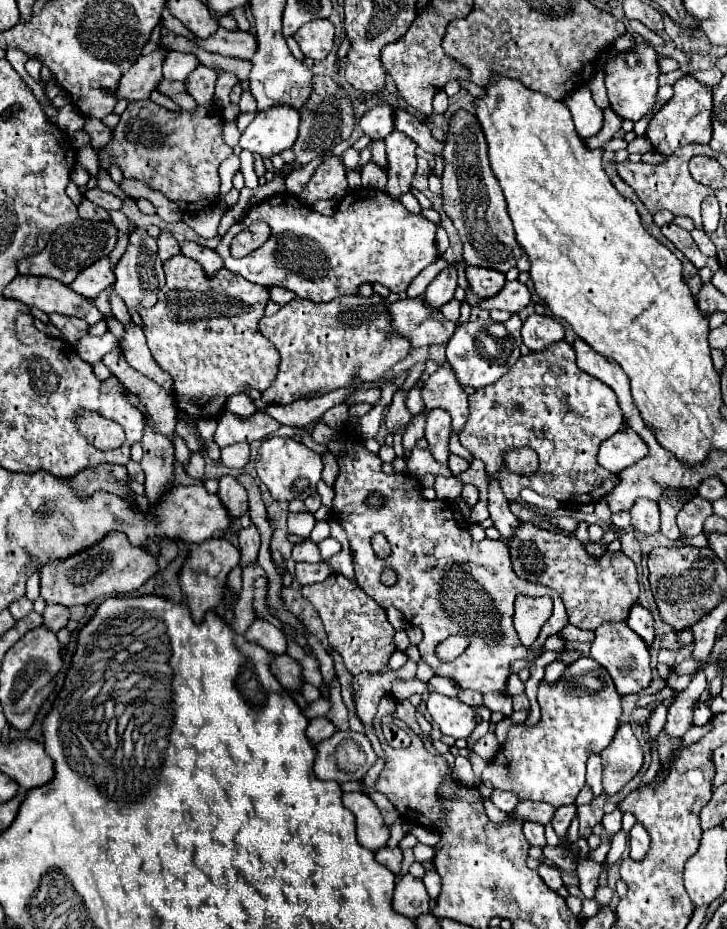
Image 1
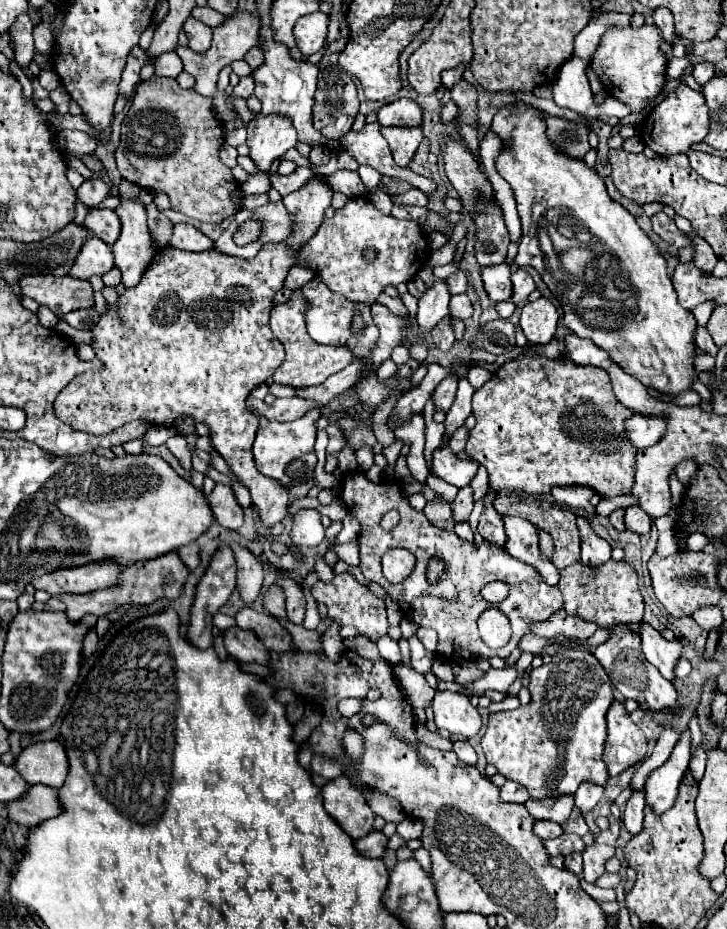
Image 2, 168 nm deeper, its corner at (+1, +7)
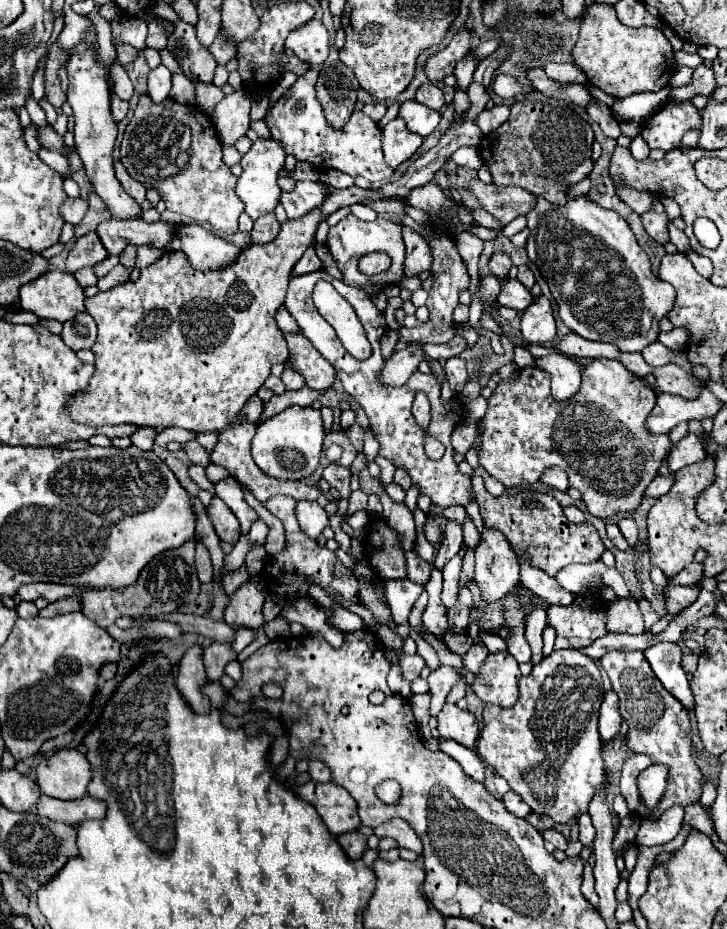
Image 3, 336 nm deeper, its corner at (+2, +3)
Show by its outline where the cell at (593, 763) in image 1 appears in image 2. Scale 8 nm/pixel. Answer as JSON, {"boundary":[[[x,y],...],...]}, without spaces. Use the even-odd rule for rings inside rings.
{"boundary":[[[581,784],[579,790],[575,792],[575,806],[581,812],[587,812],[591,808],[595,808],[595,804],[599,802],[599,798],[603,796],[603,786],[601,784]]]}

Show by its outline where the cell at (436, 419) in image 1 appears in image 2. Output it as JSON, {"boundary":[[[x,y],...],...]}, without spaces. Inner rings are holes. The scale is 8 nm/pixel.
{"boundary":[[[445,378],[433,392],[433,404],[435,404],[435,410],[443,410],[447,412],[449,406],[453,404],[453,398],[455,398],[455,392],[457,392],[457,380],[455,378]]]}

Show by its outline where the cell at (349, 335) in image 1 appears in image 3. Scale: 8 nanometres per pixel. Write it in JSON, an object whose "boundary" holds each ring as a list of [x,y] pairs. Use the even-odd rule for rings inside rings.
{"boundary":[[[300,332],[286,334],[286,342],[290,350],[290,362],[306,378],[306,384],[314,390],[330,388],[336,380],[336,372],[328,360],[318,354],[318,350]]]}

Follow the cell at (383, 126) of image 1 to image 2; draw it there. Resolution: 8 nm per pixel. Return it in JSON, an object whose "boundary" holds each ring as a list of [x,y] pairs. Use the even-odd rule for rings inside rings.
{"boundary":[[[397,98],[377,112],[381,126],[421,126],[421,108],[411,98]]]}

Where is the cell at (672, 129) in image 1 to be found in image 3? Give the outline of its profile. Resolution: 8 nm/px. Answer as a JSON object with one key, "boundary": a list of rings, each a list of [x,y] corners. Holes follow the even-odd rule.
{"boundary":[[[668,102],[664,108],[646,118],[640,128],[640,136],[650,148],[662,148],[664,152],[680,146],[682,136],[702,124],[700,110],[692,102]]]}

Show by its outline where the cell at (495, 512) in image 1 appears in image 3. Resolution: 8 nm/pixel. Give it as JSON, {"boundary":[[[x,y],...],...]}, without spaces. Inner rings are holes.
{"boundary":[[[528,562],[520,568],[520,584],[542,598],[548,606],[568,606],[574,602],[574,594],[564,590],[554,578],[546,576],[546,572],[532,568]]]}

